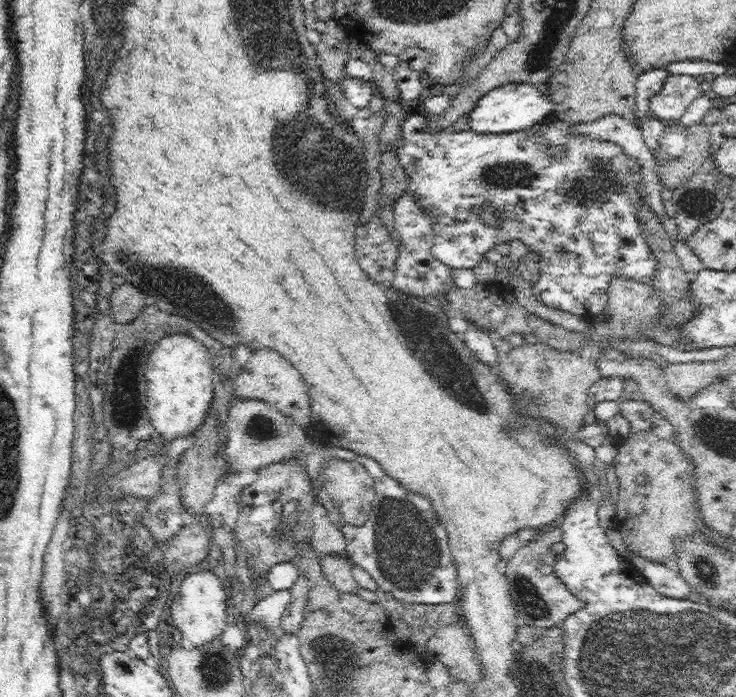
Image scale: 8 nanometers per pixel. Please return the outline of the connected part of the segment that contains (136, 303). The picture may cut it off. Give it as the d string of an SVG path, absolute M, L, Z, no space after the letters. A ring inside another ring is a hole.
M127 282L120 286L115 286L115 290L110 294L109 300L111 315L117 326L122 324L122 320L124 322L134 320L136 314L142 312L144 298L146 298L144 292Z

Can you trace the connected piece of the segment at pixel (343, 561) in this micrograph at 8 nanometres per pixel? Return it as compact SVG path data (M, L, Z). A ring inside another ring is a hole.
M327 555L321 557L322 573L335 590L341 593L356 593L360 588L352 573L352 563L346 555Z

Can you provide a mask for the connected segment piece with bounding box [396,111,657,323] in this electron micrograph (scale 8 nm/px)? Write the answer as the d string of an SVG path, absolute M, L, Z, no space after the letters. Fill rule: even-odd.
M418 111L407 115L402 122L401 136L404 138L404 145L397 149L398 163L404 167L408 175L408 186L404 192L416 193L416 203L420 205L420 212L428 213L434 222L432 230L434 231L434 244L431 248L432 256L438 259L442 264L447 264L453 268L473 269L483 260L484 254L494 248L498 243L510 243L510 241L520 240L532 251L540 255L540 278L537 284L532 288L532 298L549 308L560 309L563 312L578 314L587 322L595 321L598 317L608 316L608 288L610 280L614 277L634 279L642 284L651 283L654 276L657 260L651 253L651 248L647 245L643 237L643 229L640 228L641 200L644 193L640 189L642 179L640 165L635 158L628 156L617 144L609 140L600 140L599 138L590 138L585 134L570 134L571 124L556 116L554 111L548 114L541 123L536 123L526 130L516 132L500 132L500 134L479 133L468 129L465 131L438 131L430 133L428 131L428 119L424 117L424 112ZM484 202L489 202L490 207L486 207ZM484 210L490 210L498 219L501 220L499 227L490 227L487 225L480 214Z

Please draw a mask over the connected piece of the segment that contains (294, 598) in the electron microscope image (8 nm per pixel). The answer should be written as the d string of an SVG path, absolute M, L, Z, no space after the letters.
M299 574L295 586L290 590L291 599L284 611L280 623L280 632L298 632L303 621L304 609L310 592L310 582Z

